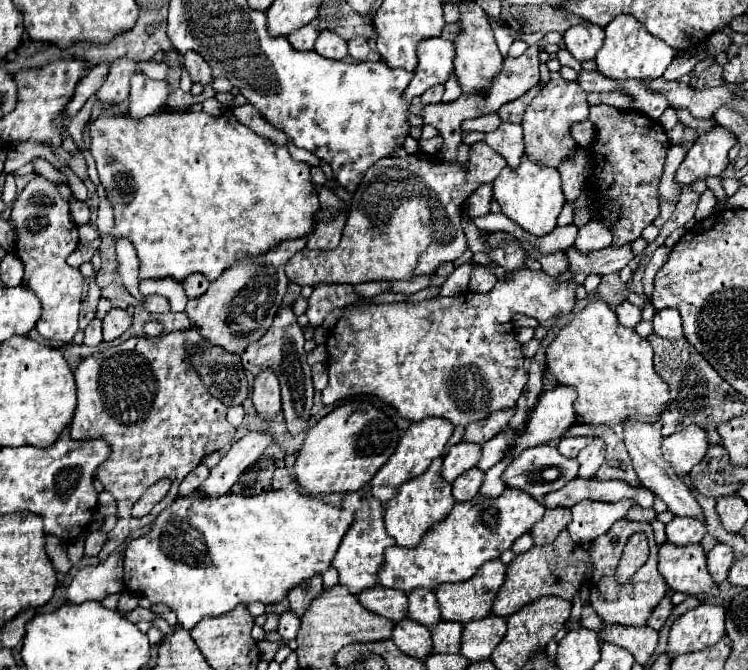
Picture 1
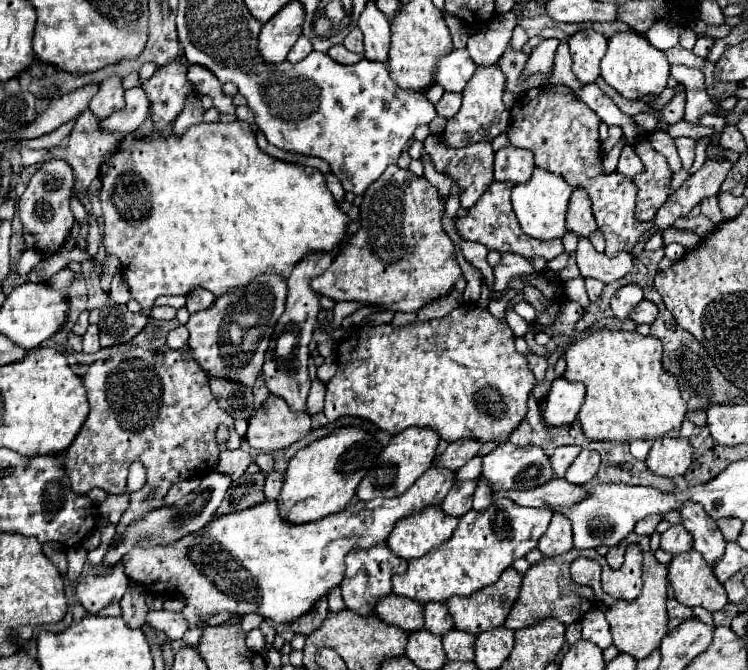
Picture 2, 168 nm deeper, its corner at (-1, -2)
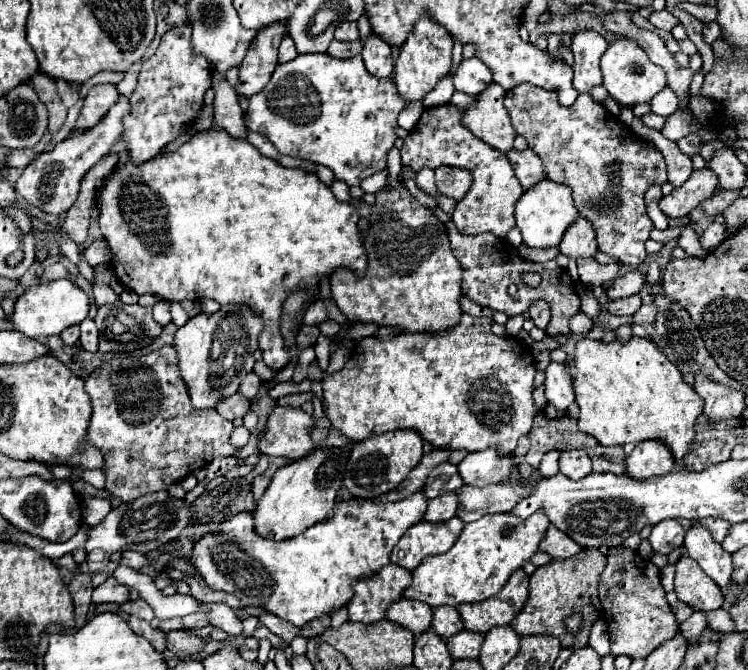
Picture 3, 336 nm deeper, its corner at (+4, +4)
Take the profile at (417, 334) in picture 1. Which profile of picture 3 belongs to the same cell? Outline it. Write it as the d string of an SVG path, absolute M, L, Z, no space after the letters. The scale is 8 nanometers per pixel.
M462 313L460 323L440 331L440 333L430 333L430 331L422 331L422 333L400 333L392 339L380 339L380 337L364 337L360 339L354 347L352 347L352 355L348 359L348 363L332 373L326 375L322 381L322 389L324 389L324 415L330 419L332 427L336 427L338 431L342 431L346 437L354 439L354 441L362 441L366 437L374 437L386 431L394 431L394 429L414 429L422 435L422 439L430 441L434 447L446 447L446 449L466 449L466 451L484 451L492 445L498 445L498 449L502 453L514 453L516 449L516 441L526 435L532 427L532 419L536 415L536 407L532 401L532 391L534 391L534 359L532 355L526 351L526 347L522 347L516 339L508 339L508 337L496 337L492 333L492 325L494 319L492 317L472 317L468 313Z

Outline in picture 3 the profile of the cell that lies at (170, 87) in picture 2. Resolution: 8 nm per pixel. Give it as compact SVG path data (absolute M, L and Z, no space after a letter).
M182 25L162 37L156 53L144 61L138 75L138 87L130 95L132 111L124 117L124 139L130 159L144 163L178 137L178 131L196 119L206 89L210 87L210 65L202 55L194 55L190 47L190 27Z

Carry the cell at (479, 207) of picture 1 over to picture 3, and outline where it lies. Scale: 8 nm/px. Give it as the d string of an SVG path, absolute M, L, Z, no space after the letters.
M442 165L442 167L434 169L434 173L436 173L438 191L446 197L456 199L456 201L460 201L468 193L468 187L474 181L470 171L458 169L458 167L448 167L448 165Z

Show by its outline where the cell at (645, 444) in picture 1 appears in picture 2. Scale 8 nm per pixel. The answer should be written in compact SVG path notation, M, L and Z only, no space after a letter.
M687 503L681 511L683 527L693 537L693 549L703 555L707 565L715 565L725 553L725 539L717 523L695 503Z

